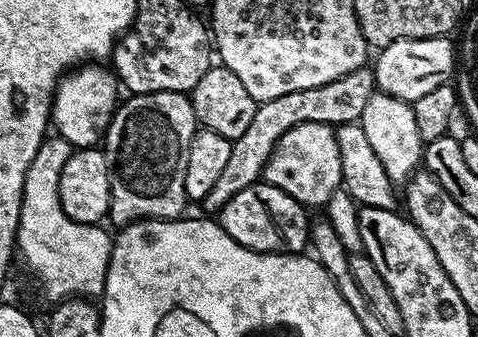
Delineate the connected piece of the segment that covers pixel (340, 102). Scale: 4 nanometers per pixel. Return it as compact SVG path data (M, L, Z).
M364 66L353 70L353 74L345 74L325 86L313 86L313 90L293 90L293 94L281 94L281 98L273 98L258 105L253 114L253 122L249 122L249 130L245 130L245 134L241 134L241 138L232 143L225 171L218 176L213 190L205 194L201 202L201 208L207 211L204 213L218 214L229 202L229 198L233 198L233 194L241 194L241 190L251 184L260 183L277 142L290 128L305 122L321 122L332 126L356 123L365 110L365 102L369 102L375 91L377 87L374 71Z

